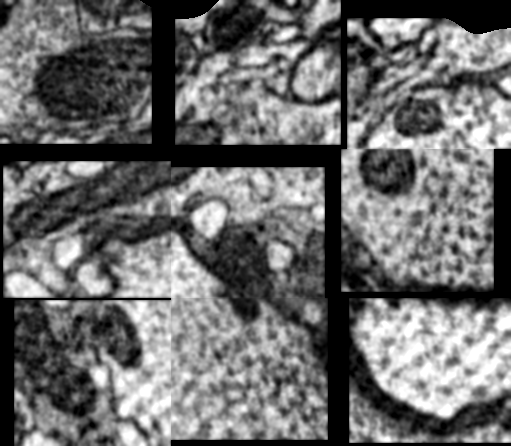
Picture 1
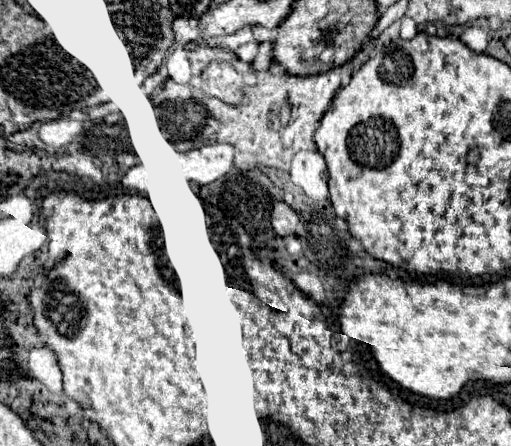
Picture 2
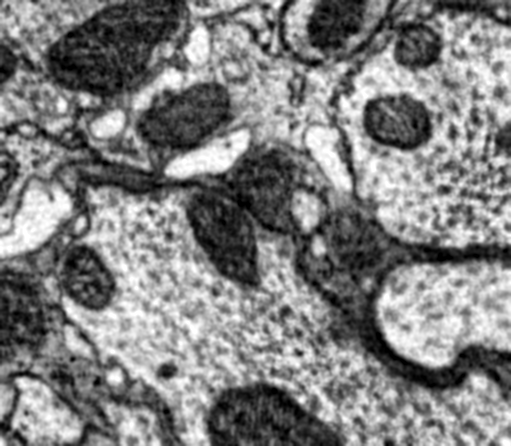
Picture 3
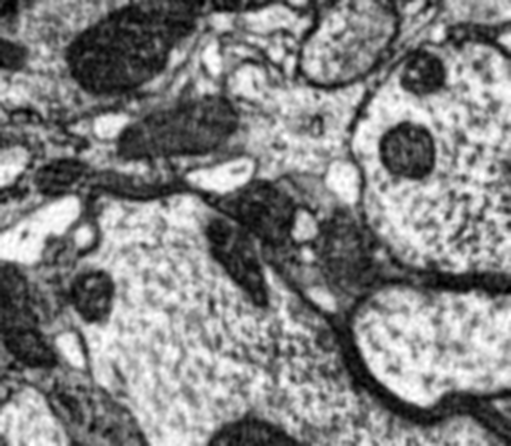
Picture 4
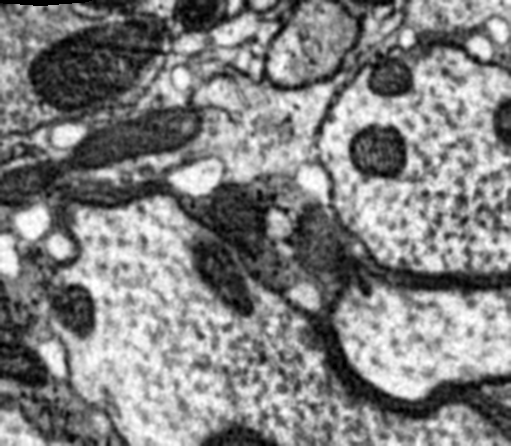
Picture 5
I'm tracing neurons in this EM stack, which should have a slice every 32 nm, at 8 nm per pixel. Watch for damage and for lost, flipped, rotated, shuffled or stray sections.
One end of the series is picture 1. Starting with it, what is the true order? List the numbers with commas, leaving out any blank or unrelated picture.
1, 5, 4, 2, 3

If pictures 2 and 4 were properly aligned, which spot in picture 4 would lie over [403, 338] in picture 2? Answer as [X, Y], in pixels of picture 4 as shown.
[420, 351]

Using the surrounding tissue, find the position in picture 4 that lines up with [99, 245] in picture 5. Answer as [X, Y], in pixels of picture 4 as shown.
[125, 234]

